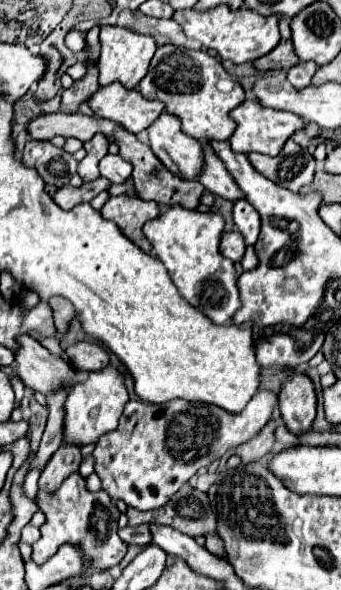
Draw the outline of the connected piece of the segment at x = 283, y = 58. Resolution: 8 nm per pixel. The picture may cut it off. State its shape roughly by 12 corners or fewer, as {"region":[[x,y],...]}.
{"region":[[280,17],[280,43],[254,61],[256,71],[300,63],[292,47],[290,19]]}

